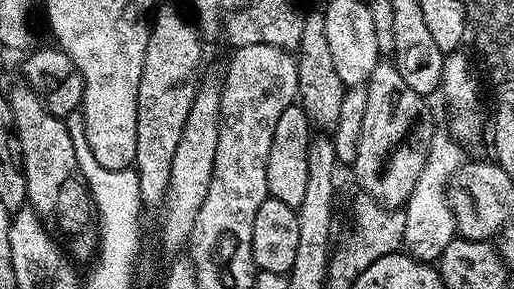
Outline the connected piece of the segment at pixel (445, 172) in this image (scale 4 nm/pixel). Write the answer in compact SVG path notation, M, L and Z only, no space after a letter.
M436 130L432 134L431 144L427 150L427 164L421 169L417 185L402 208L405 217L402 250L414 259L429 264L434 264L441 257L445 245L449 245L449 241L457 238L455 215L447 203L447 184L465 162L464 148L454 135L443 131Z

